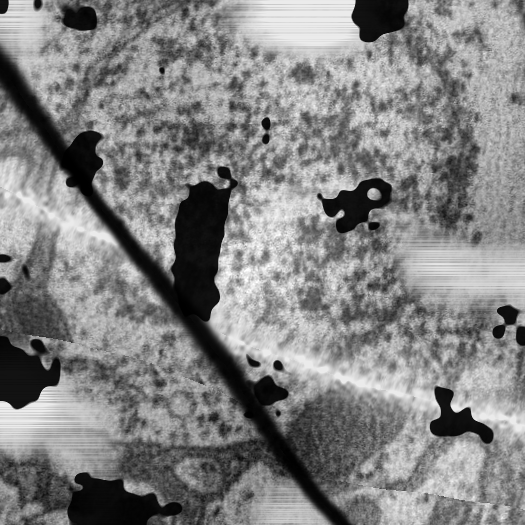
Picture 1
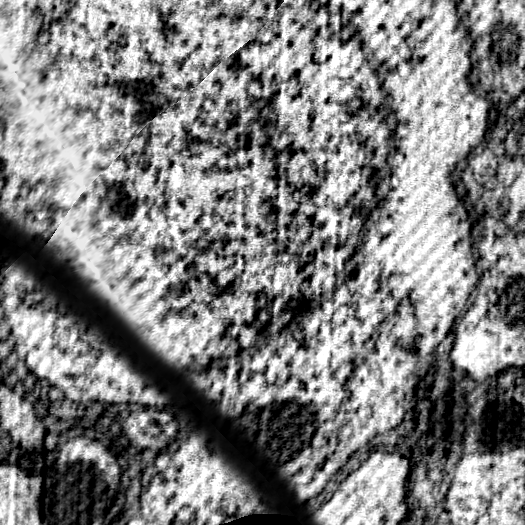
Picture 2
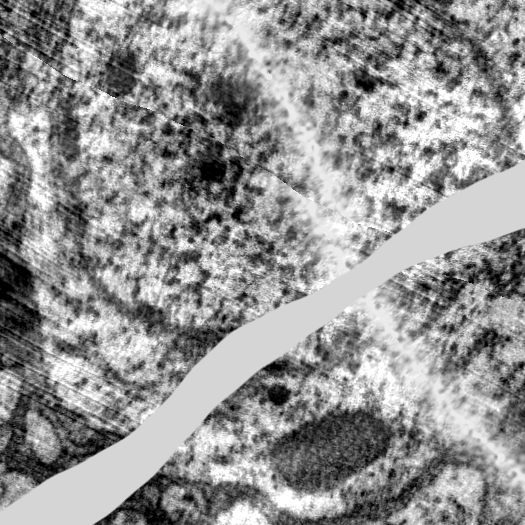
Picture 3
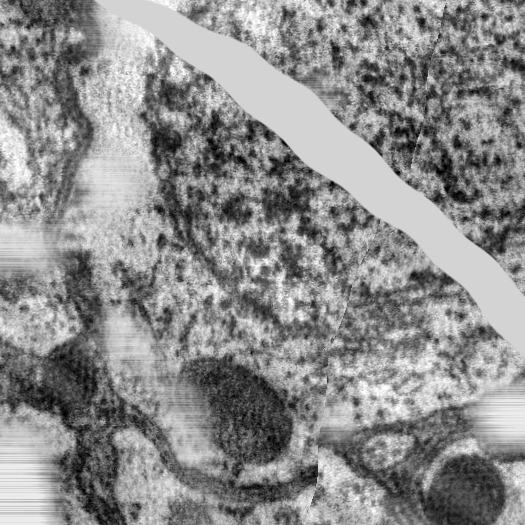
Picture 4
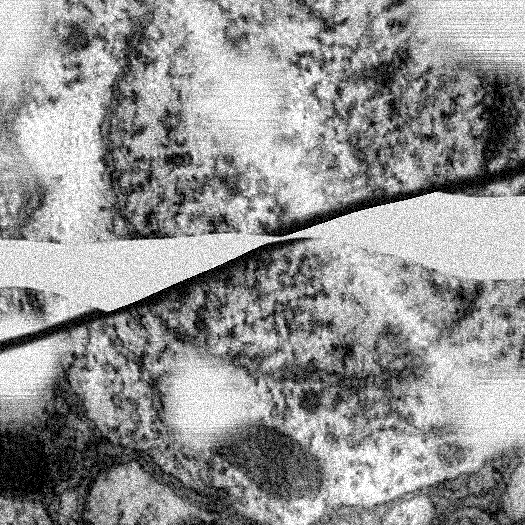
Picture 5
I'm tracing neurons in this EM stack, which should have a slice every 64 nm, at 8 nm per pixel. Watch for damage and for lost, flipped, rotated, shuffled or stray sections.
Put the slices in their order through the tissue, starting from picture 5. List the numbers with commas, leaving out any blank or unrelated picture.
5, 3, 2, 1, 4

